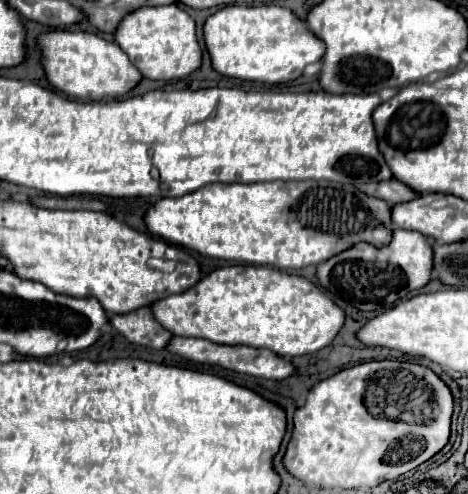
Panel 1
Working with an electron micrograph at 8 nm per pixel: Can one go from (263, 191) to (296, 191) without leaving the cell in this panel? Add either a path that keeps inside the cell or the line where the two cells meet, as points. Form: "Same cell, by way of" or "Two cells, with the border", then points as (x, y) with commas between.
Same cell, by way of (278, 186)

